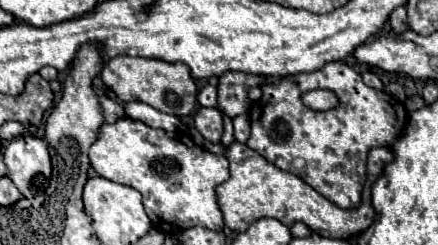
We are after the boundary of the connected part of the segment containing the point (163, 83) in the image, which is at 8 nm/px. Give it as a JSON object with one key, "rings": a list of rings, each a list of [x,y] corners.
{"rings":[[[116,55],[104,65],[104,83],[110,87],[124,103],[142,101],[150,107],[170,113],[176,117],[186,117],[196,105],[196,83],[190,77],[190,69],[184,63],[166,63],[162,59],[142,59],[130,55]]]}

